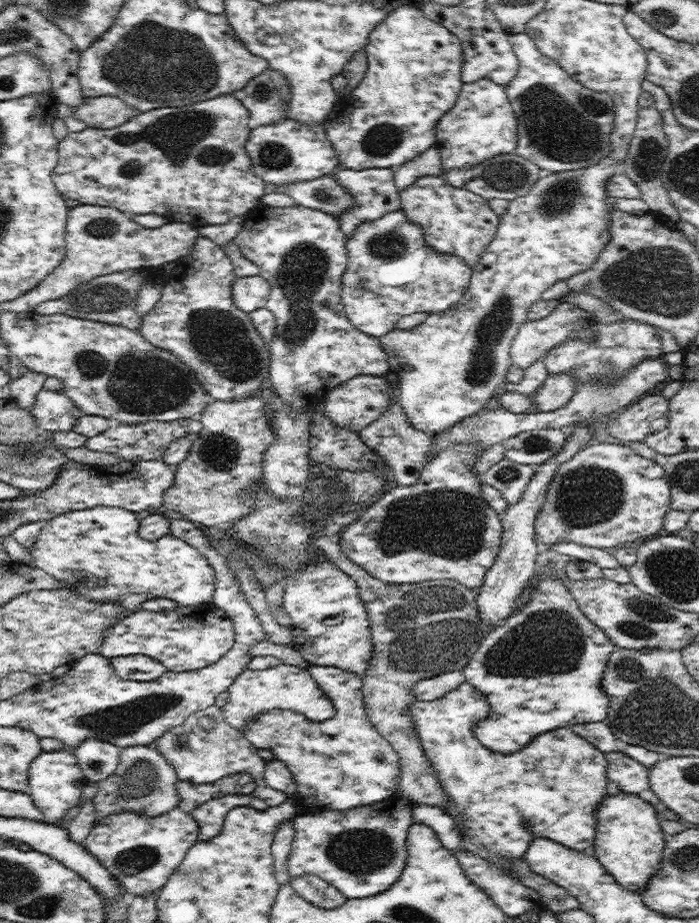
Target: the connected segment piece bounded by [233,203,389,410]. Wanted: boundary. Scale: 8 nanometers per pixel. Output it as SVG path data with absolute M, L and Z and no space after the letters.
M262 203L246 215L242 228L233 240L240 253L259 270L258 276L270 286L266 308L275 317L277 327L268 345L269 379L274 393L293 410L304 406L314 409L332 389L360 374L386 375L389 371L385 350L379 338L364 334L350 323L342 302L342 275L346 271L347 236L339 229L339 219L323 210L302 205L276 208Z

